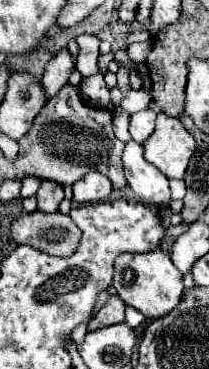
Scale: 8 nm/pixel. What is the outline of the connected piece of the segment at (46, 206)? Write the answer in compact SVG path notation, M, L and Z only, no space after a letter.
M44 180L40 184L40 190L38 190L36 198L38 198L38 210L42 210L42 212L56 212L60 202L64 200L64 190L56 182Z

